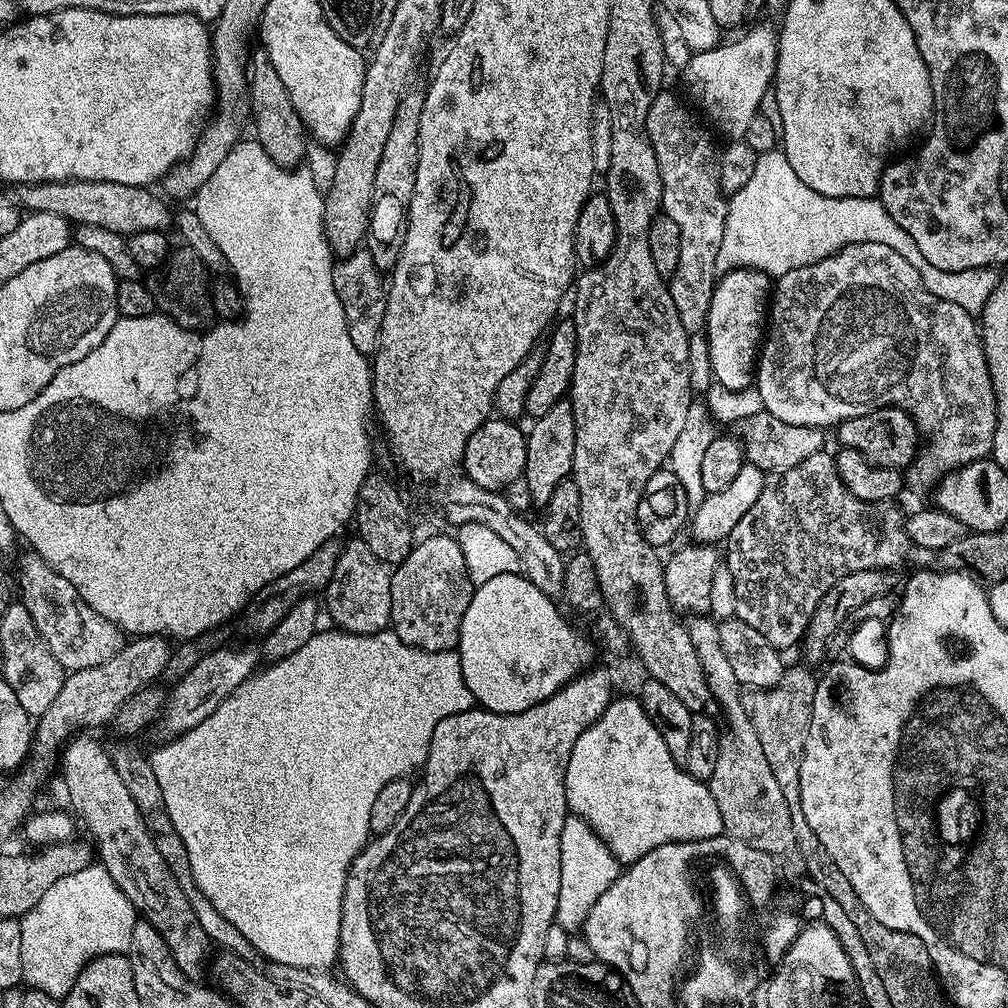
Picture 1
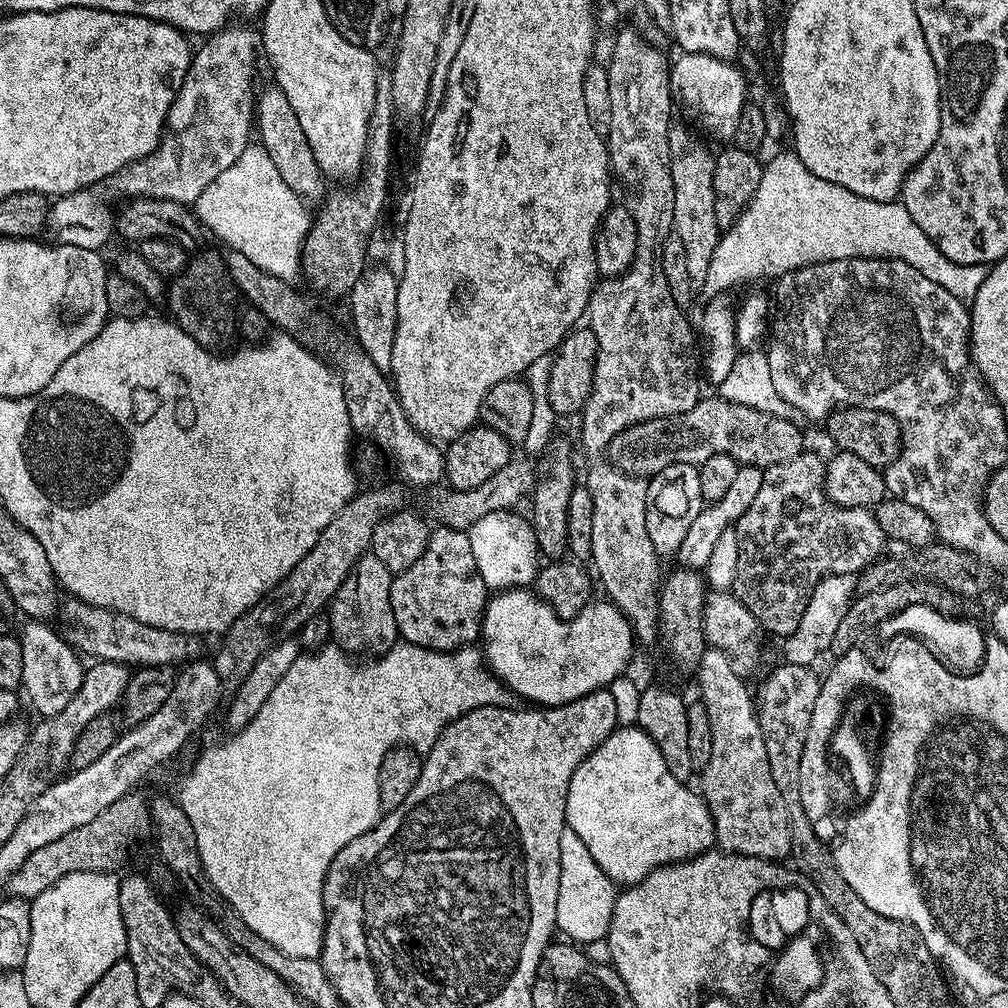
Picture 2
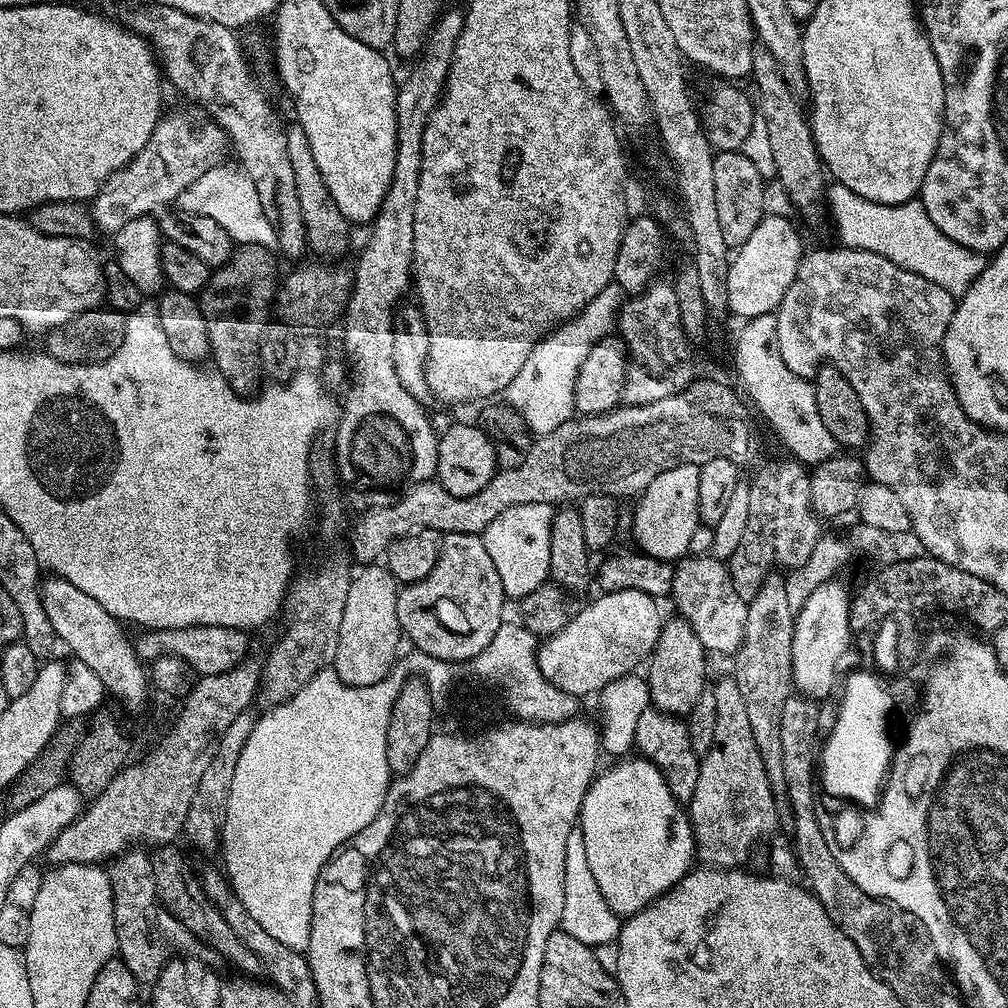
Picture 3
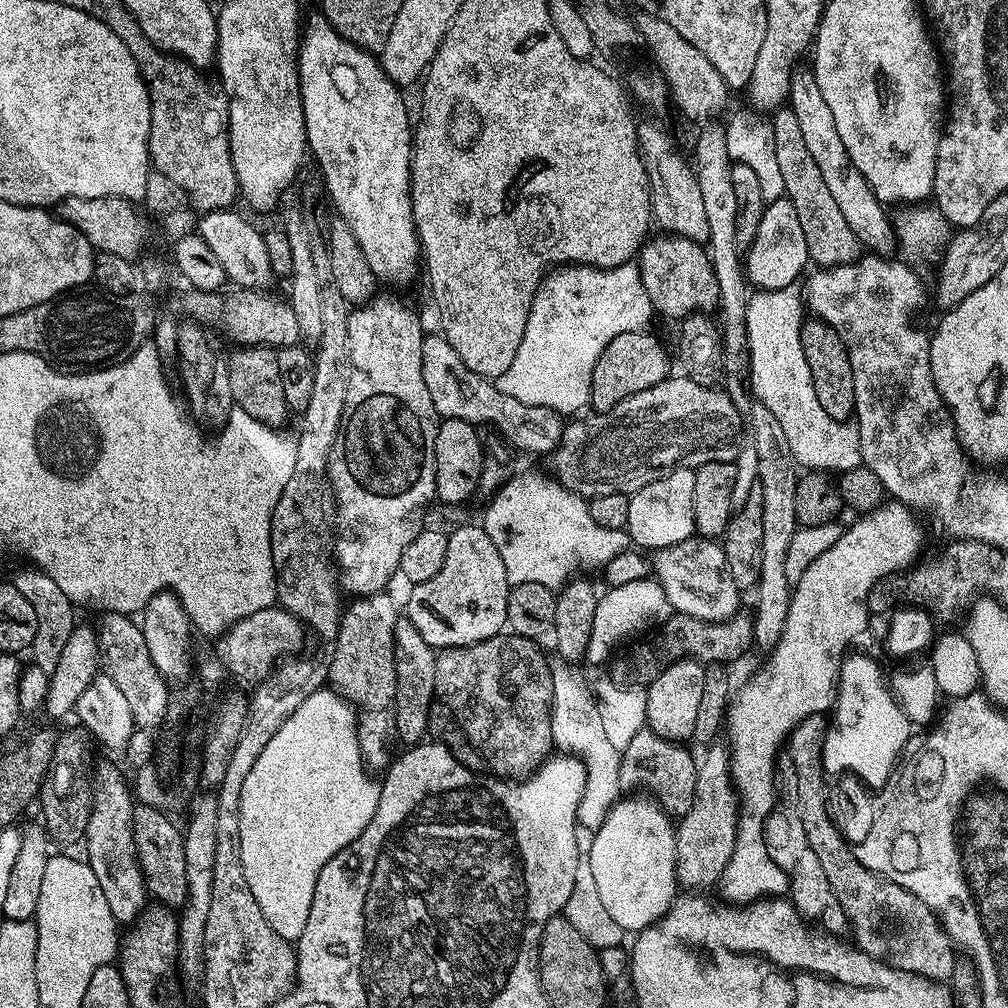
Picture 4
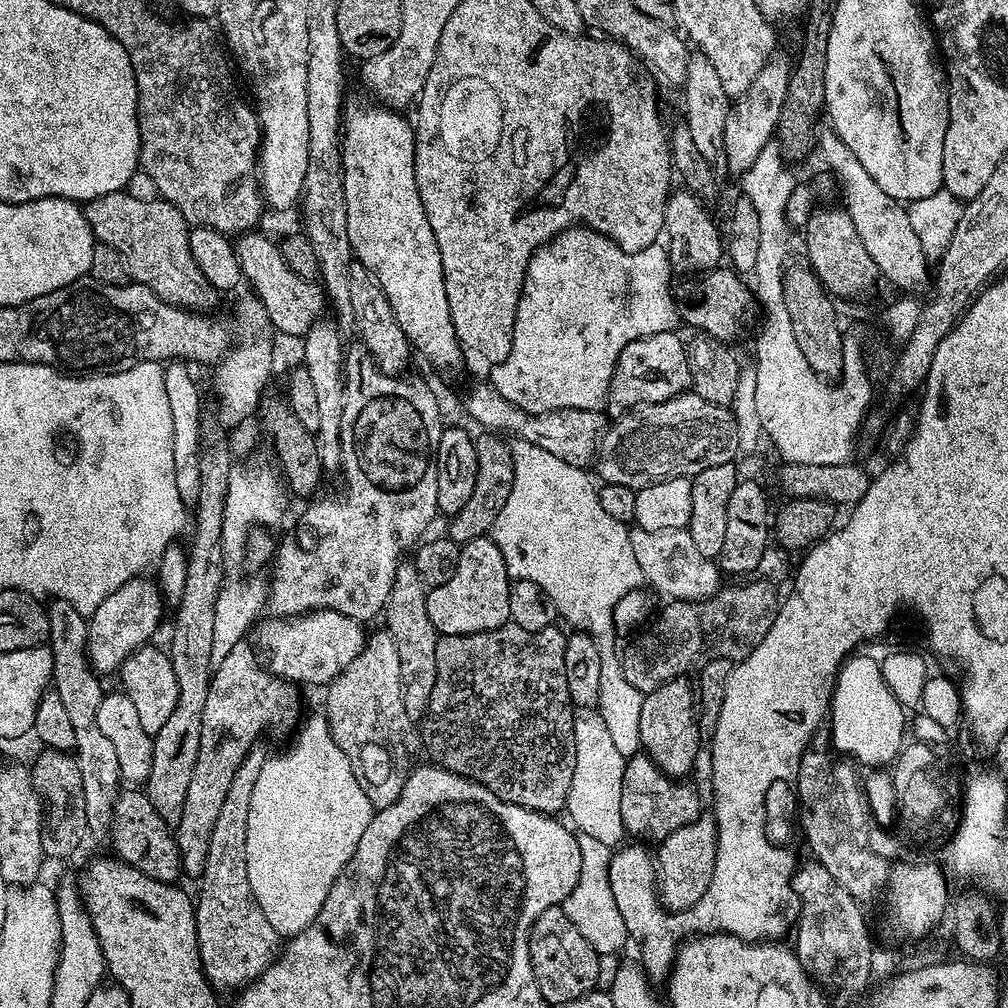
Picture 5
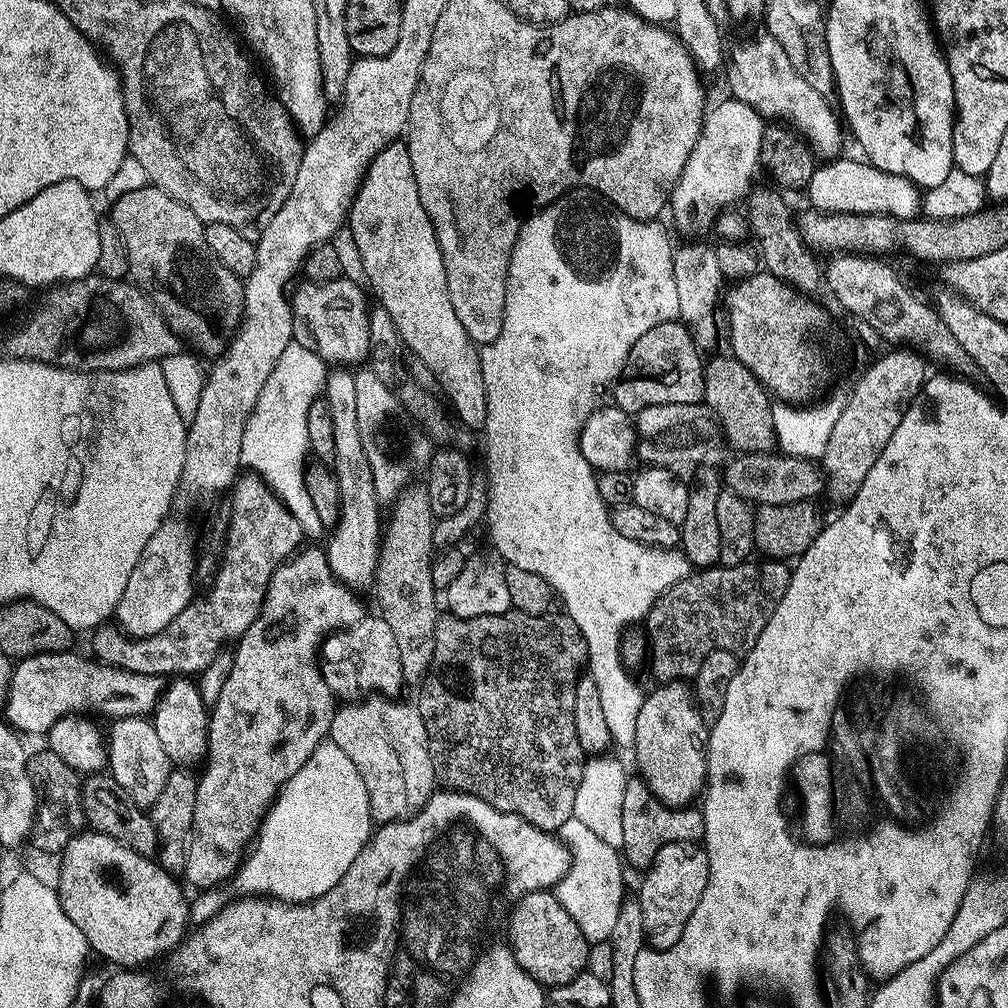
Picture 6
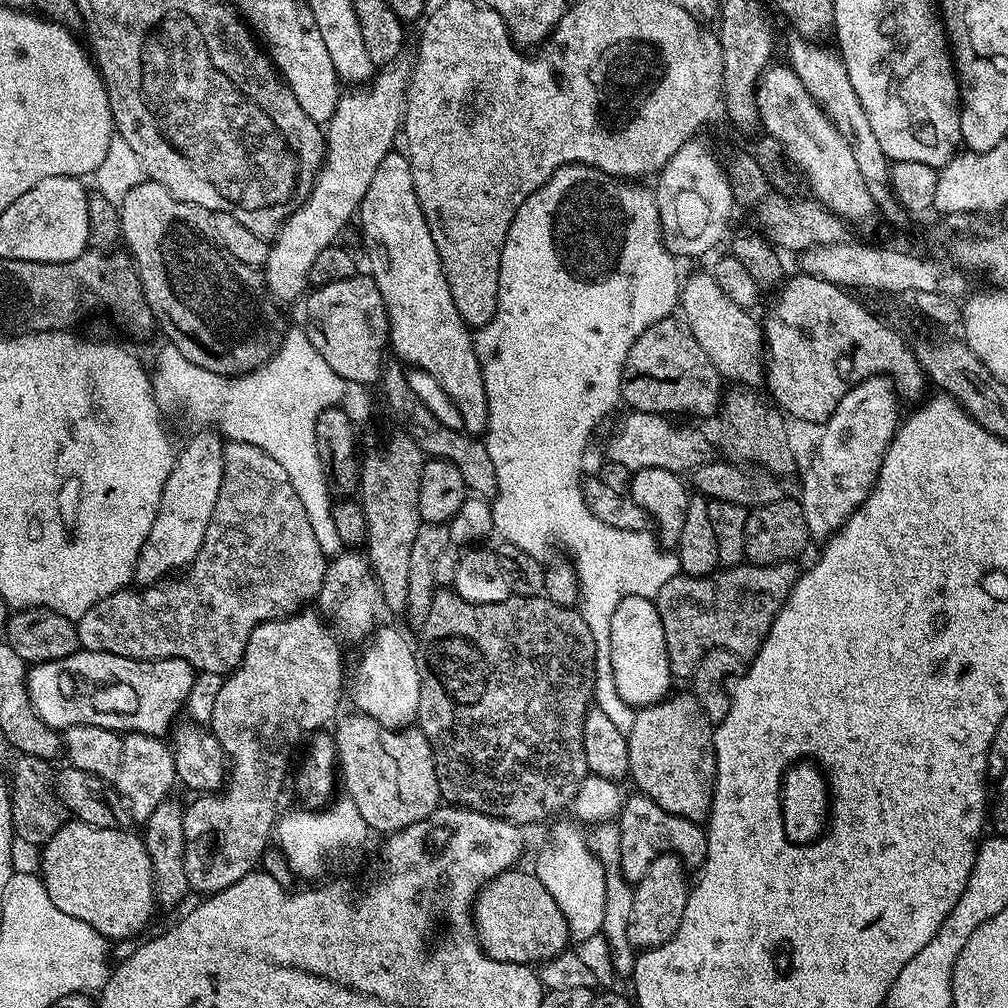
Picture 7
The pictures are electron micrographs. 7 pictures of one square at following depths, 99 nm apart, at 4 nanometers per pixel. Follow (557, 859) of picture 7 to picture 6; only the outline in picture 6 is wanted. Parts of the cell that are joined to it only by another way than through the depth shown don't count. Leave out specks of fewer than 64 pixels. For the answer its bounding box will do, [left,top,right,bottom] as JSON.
[554,815,626,942]

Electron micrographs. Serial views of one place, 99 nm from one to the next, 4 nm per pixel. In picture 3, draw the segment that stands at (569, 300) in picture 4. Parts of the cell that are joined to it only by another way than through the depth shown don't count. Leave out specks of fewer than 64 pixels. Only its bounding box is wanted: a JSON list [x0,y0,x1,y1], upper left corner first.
[506,286,621,436]

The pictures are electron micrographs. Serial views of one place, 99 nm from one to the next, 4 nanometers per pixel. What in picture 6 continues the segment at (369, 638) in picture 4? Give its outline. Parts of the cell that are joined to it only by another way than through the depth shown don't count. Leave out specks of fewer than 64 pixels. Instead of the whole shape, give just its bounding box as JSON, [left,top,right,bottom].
[328,694,438,824]

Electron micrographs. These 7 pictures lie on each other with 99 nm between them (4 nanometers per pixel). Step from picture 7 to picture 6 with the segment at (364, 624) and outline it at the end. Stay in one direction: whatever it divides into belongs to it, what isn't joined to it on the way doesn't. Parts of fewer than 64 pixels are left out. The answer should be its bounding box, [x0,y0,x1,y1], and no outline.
[322,366,382,590]

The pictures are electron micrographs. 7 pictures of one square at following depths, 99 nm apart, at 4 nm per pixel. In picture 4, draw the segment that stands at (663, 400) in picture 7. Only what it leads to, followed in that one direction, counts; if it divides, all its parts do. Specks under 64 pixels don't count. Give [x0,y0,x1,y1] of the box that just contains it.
[590,332,668,413]

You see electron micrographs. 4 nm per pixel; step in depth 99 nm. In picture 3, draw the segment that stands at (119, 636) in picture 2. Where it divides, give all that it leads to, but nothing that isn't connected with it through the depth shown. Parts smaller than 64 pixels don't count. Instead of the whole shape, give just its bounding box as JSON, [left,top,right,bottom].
[135,626,248,676]

